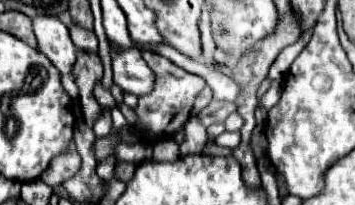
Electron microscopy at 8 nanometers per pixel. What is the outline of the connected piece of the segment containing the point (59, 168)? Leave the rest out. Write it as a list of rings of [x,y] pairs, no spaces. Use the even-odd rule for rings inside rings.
[[[71,146],[69,154],[61,154],[57,156],[51,166],[43,172],[41,180],[51,186],[51,188],[57,188],[59,184],[63,184],[65,180],[69,180],[69,176],[75,176],[75,172],[79,170],[79,164],[81,164],[81,158],[77,156],[77,150],[75,146]]]

